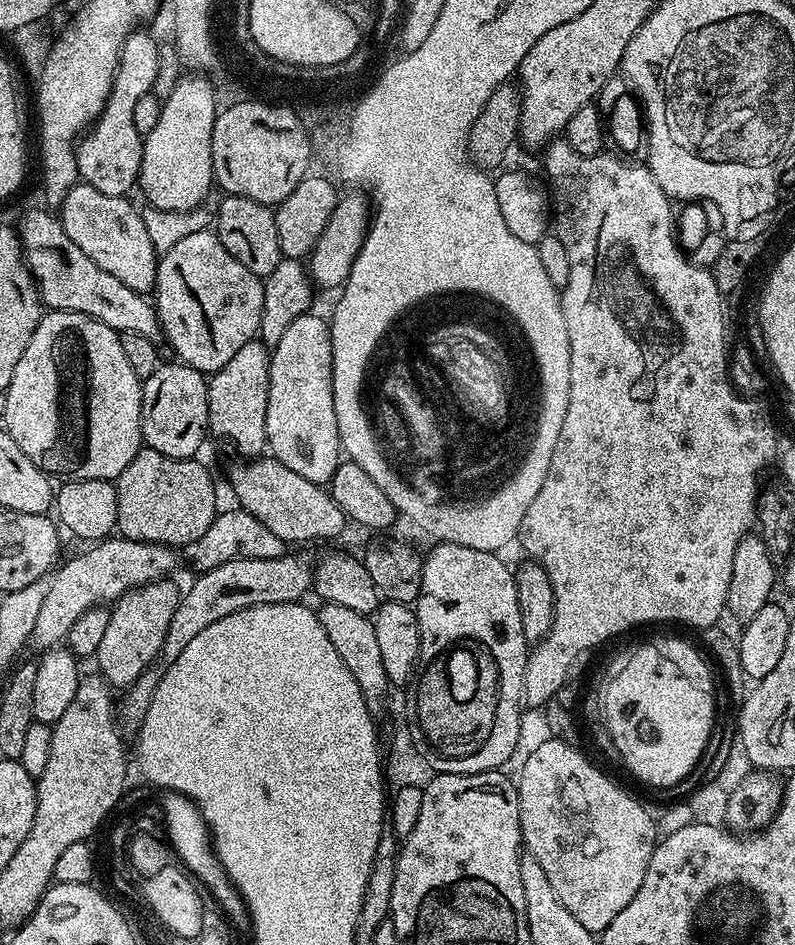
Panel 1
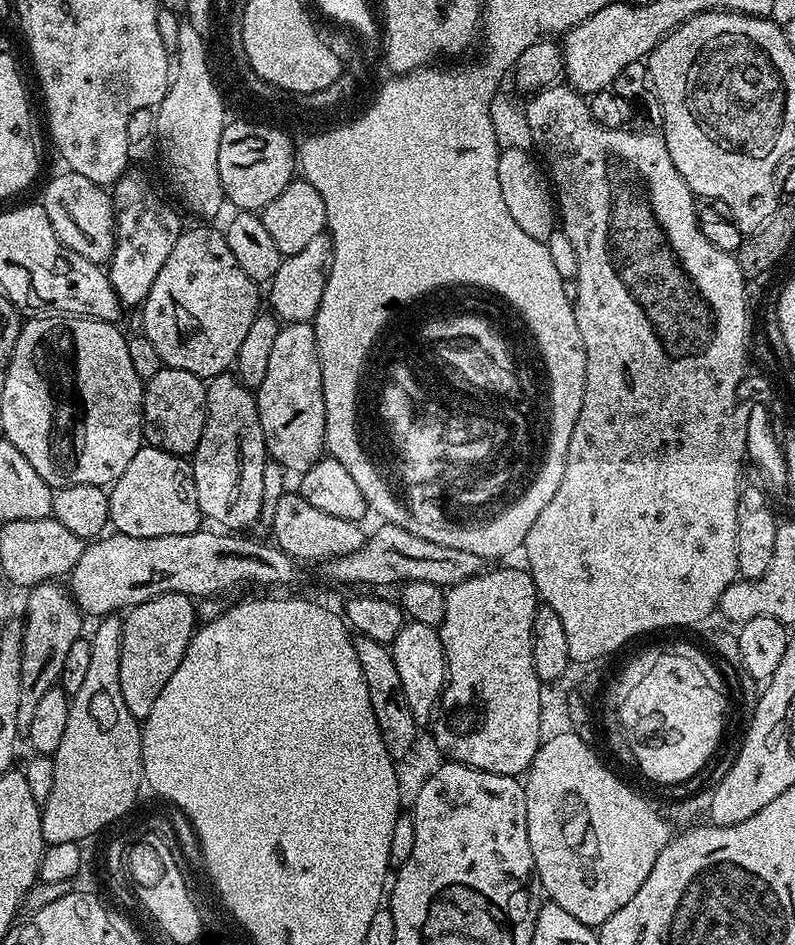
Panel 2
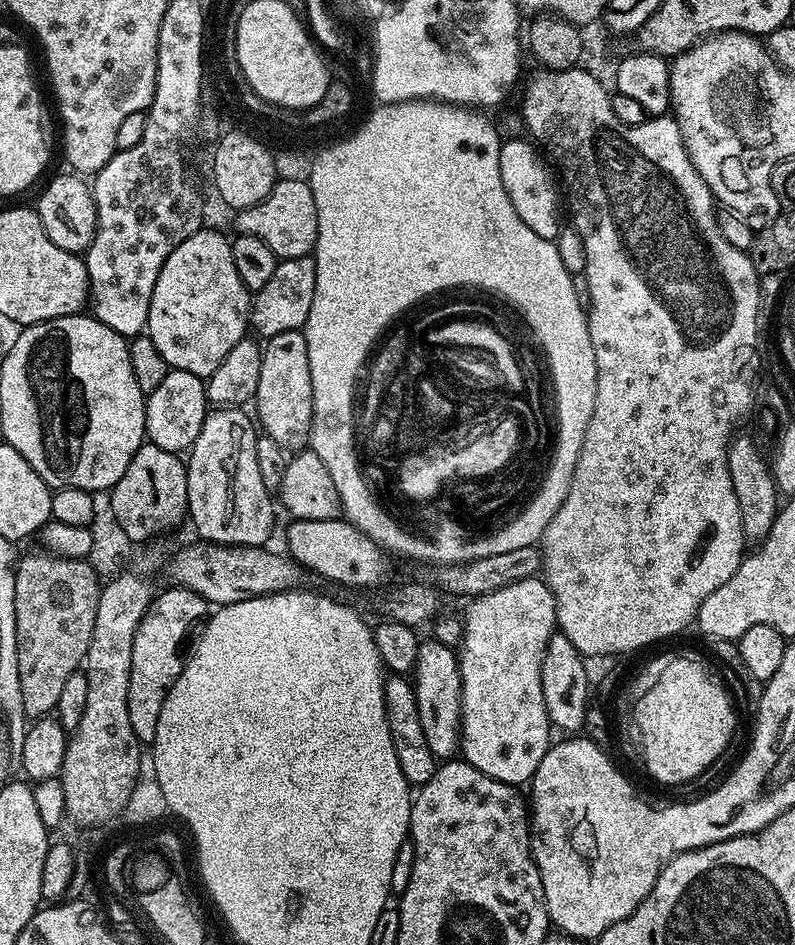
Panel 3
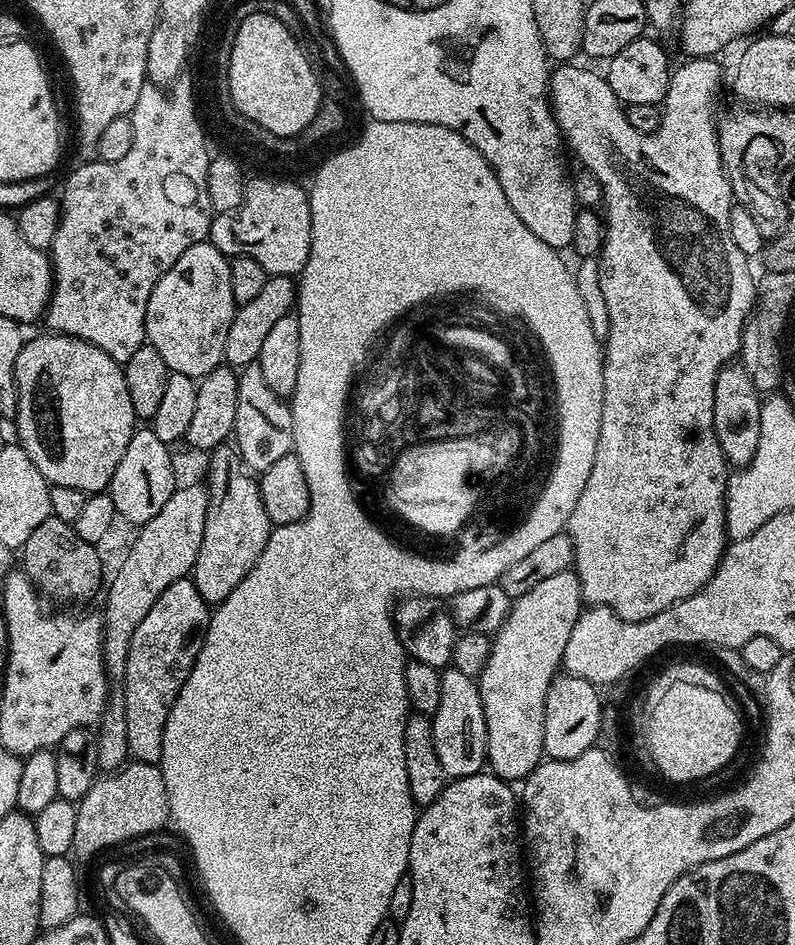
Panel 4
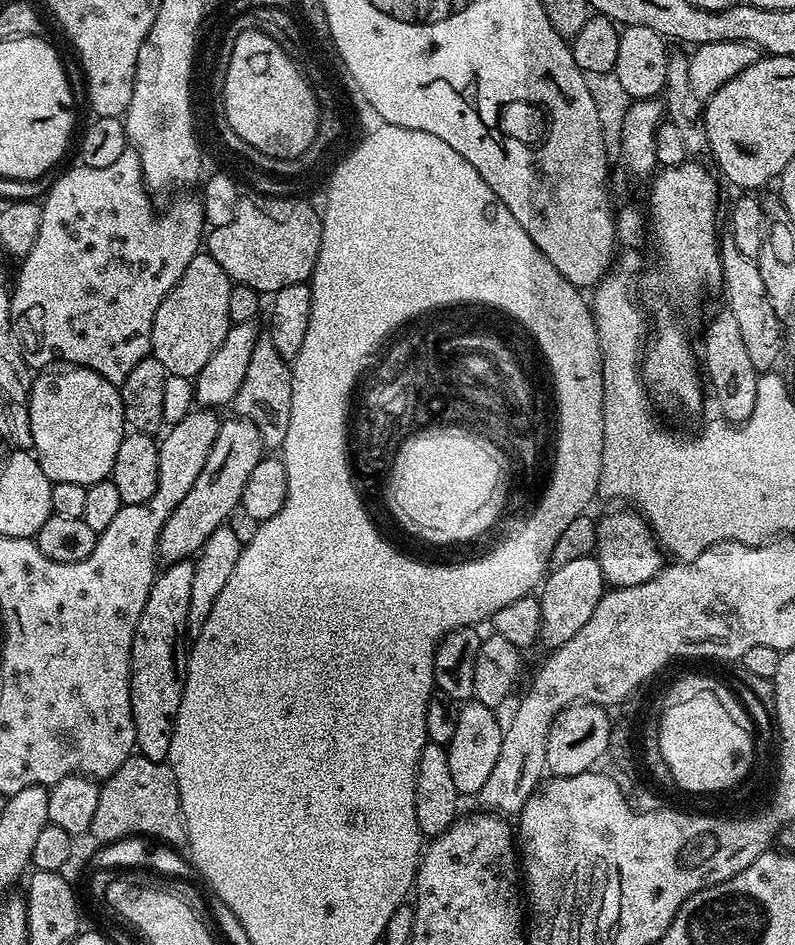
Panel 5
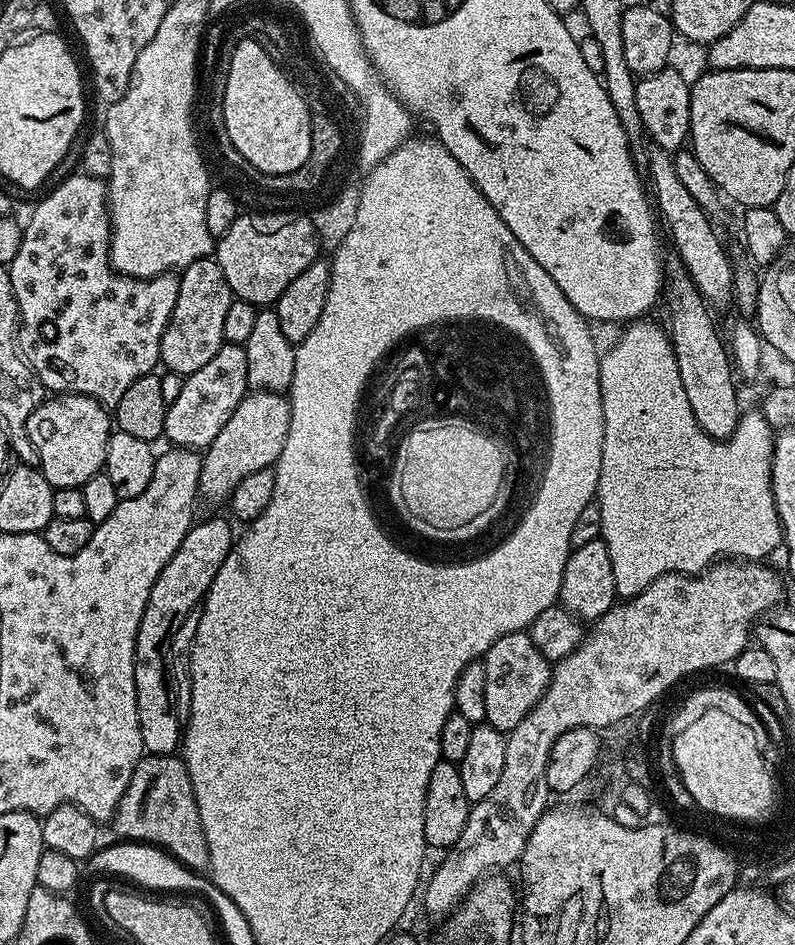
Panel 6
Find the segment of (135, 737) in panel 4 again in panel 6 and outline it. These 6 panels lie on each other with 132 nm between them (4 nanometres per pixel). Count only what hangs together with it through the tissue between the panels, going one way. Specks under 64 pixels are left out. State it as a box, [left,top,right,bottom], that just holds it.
[134,520,234,756]

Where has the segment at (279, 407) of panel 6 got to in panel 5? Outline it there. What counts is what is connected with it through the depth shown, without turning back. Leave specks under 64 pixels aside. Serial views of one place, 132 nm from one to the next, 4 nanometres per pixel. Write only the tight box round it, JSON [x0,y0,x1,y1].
[156,418,266,562]

